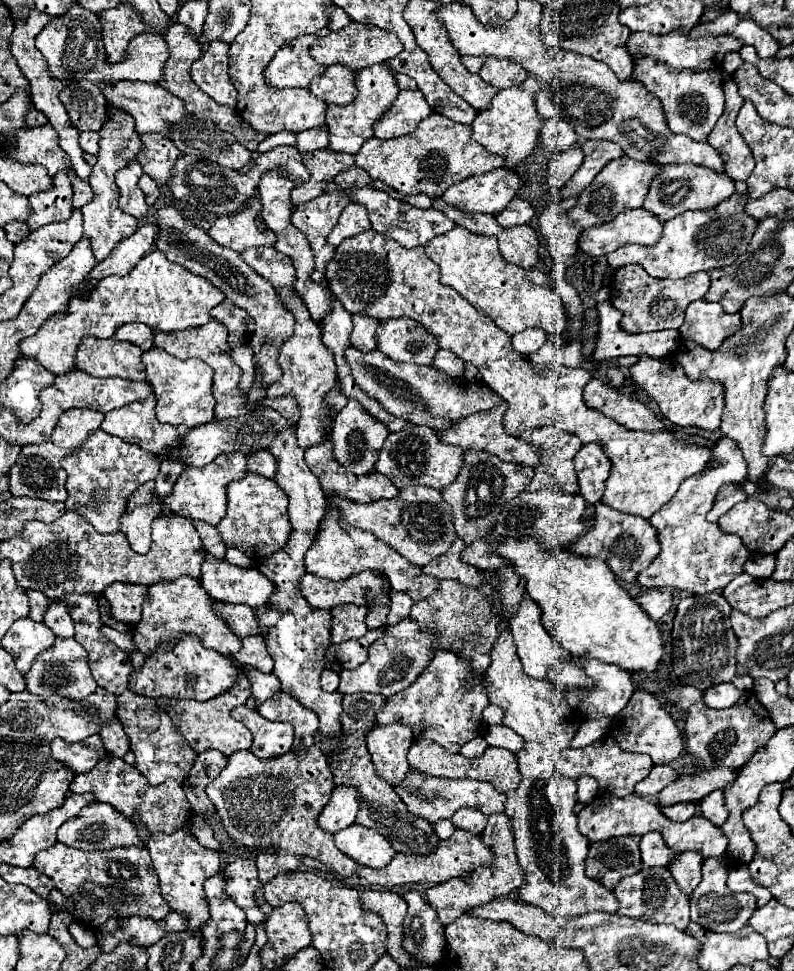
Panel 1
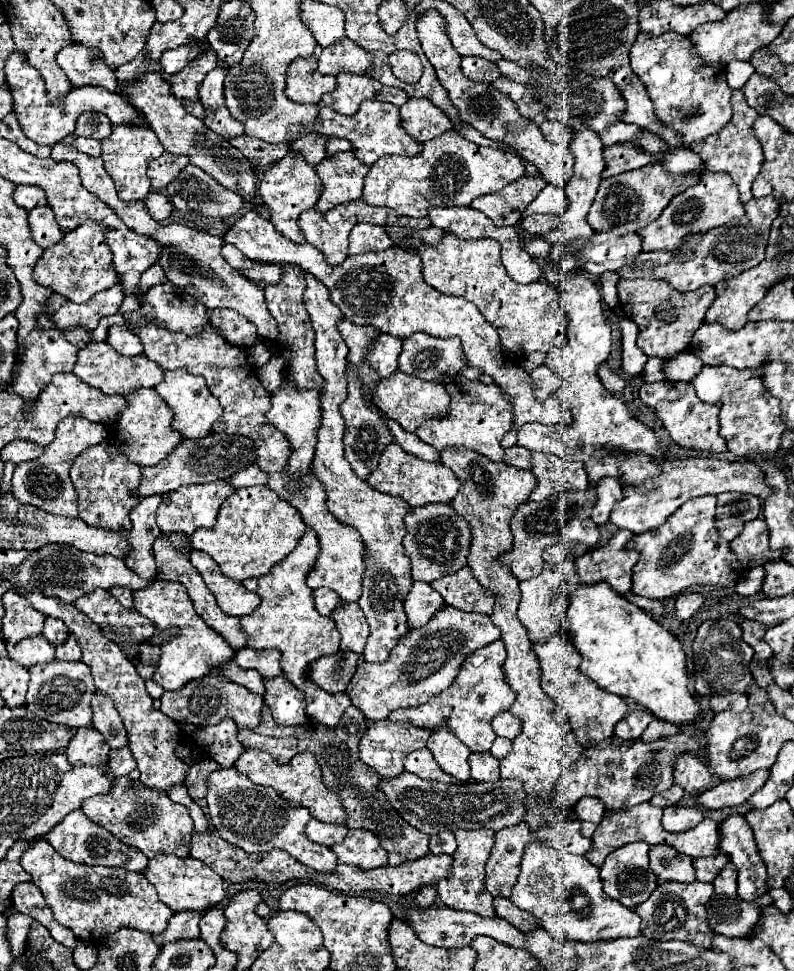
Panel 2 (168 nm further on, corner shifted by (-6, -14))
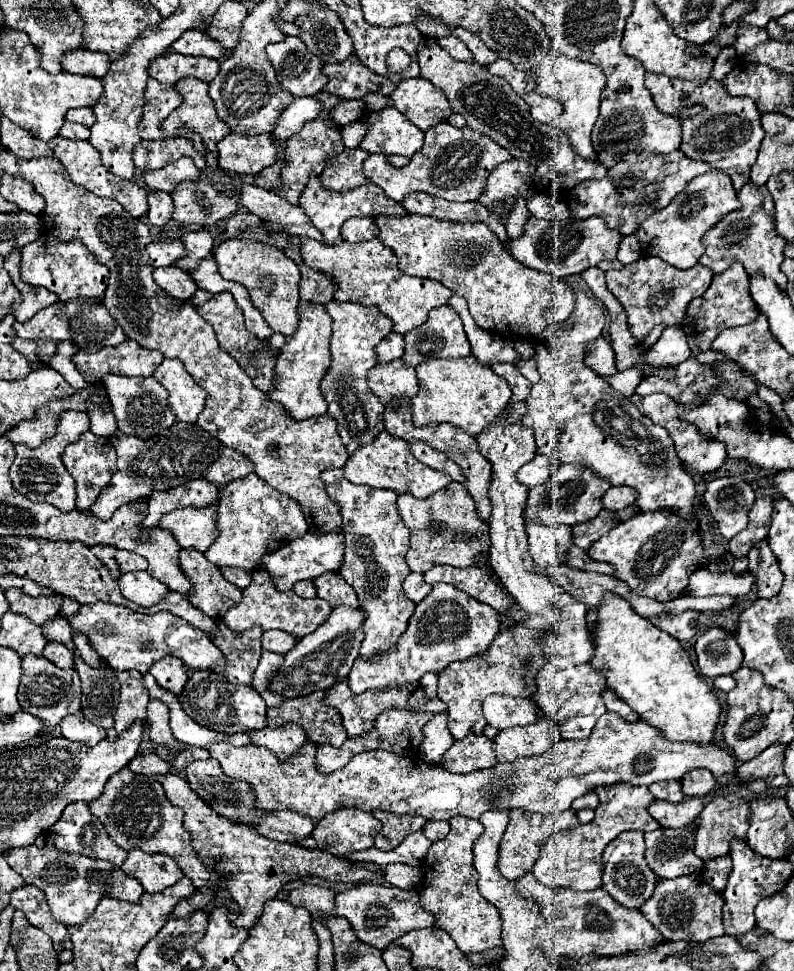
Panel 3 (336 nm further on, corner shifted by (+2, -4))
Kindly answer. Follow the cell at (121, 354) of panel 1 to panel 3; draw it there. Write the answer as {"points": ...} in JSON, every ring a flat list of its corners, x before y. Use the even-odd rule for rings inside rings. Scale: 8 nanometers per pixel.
{"points":[[126,340,120,346,100,348,98,352,78,350,72,360,86,382,98,384,102,382,104,374,152,376,164,356,158,350,146,350,138,342]]}

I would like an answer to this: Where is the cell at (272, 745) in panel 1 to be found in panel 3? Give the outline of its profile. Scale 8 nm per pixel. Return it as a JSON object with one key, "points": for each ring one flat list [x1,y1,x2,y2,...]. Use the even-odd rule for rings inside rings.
{"points":[[284,724,280,728,262,728,248,732,252,744,262,744,272,750,280,760,290,758,304,742,308,742,304,730,298,724]]}

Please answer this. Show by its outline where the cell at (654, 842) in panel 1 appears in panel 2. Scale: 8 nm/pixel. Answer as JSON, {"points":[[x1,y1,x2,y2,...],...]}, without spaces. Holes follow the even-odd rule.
{"points":[[660,844,650,848,650,870,664,882,694,882,692,858,678,854,672,846]]}

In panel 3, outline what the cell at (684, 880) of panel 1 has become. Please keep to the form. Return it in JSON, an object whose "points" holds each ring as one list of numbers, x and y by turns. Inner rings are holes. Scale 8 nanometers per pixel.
{"points":[[736,794,718,796,698,816,698,830,694,838,694,852,704,862,724,856,730,850,732,838,746,838,748,804]]}

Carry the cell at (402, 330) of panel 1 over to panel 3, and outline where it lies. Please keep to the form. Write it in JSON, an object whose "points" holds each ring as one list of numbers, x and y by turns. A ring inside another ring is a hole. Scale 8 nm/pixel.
{"points":[[450,306,432,310,430,318,422,326,416,326,414,330,404,334,404,344,406,344,404,356,400,360,412,368,422,364,424,360,432,360,432,358,464,358,470,354,470,344,468,344,462,320]]}

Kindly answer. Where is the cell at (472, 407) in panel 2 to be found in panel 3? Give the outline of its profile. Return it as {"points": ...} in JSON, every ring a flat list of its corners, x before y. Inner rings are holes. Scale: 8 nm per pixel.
{"points":[[474,356,456,360,426,360,416,366,416,374,420,380,420,392,412,398,412,422,416,426,448,422,476,438,482,430,490,428,492,422,500,420,512,396,508,382,494,374,490,366,478,364]]}

